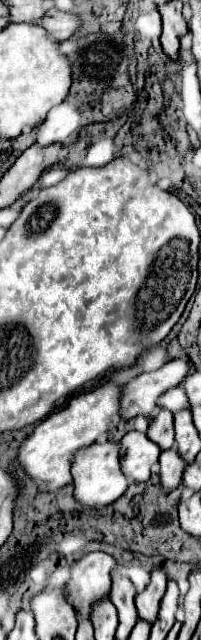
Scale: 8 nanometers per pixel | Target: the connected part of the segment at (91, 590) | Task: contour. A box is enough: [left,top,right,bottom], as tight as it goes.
[65,551,117,615]

